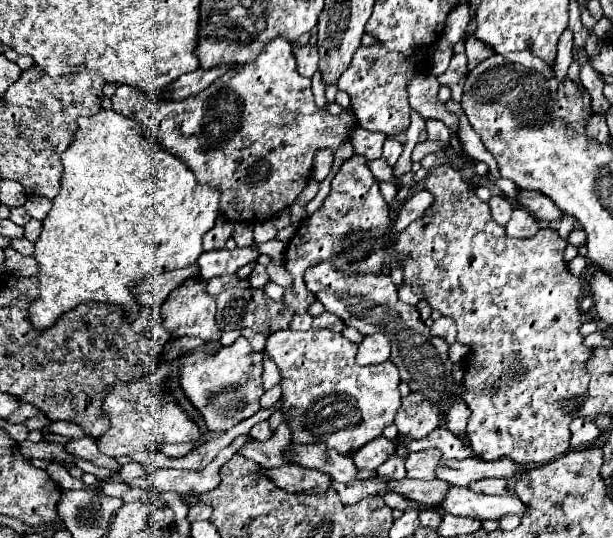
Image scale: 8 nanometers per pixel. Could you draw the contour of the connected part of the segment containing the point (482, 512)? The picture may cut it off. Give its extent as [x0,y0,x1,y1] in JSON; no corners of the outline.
[441,486,525,520]

